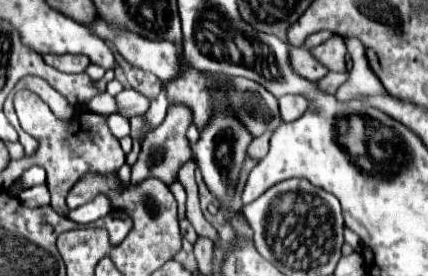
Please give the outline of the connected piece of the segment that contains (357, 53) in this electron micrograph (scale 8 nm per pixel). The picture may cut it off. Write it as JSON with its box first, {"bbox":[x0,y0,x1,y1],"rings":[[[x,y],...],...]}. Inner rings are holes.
{"bbox":[334,38,384,102],"rings":[[[344,38],[344,44],[352,56],[354,66],[350,70],[348,80],[336,90],[336,94],[334,94],[336,100],[348,102],[358,96],[364,96],[364,94],[382,94],[384,88],[382,88],[380,80],[374,76],[372,68],[368,66],[364,46],[360,44],[360,40],[358,38]]]}

